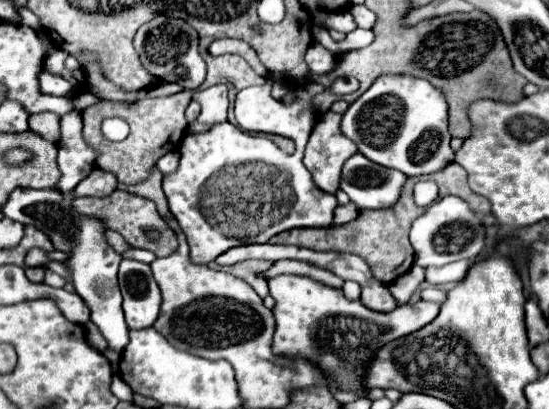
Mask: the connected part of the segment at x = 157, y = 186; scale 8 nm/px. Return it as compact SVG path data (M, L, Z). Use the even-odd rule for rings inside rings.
M156 166L151 168L149 176L147 179L143 179L143 183L137 183L137 185L121 185L121 189L151 199L151 201L157 205L157 211L159 211L159 215L165 219L165 223L167 223L173 231L179 229L175 217L169 213L167 199L165 199L165 193L163 193L162 189L162 174Z

